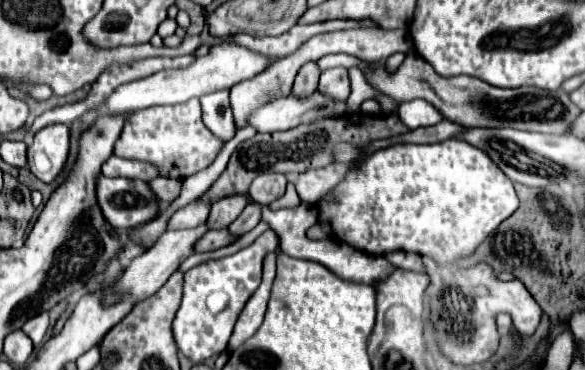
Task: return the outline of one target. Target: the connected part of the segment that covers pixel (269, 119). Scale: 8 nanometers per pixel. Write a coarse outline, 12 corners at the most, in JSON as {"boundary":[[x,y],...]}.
{"boundary":[[287,96],[255,108],[247,126],[257,132],[289,130],[327,114],[343,114],[345,102]]}

